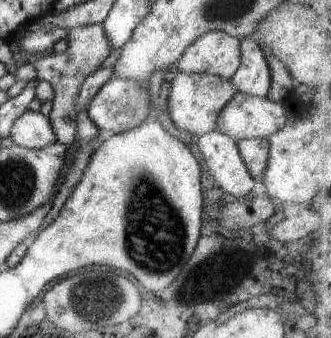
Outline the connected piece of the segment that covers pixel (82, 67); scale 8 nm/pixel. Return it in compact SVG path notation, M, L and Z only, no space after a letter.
M102 24L68 29L68 36L65 39L68 41L68 46L64 52L51 52L50 56L44 56L44 58L31 63L36 68L35 78L38 81L49 82L53 88L54 98L47 118L56 141L67 147L76 136L75 116L77 113L74 104L76 104L76 96L80 92L80 84L84 82L84 78L88 78L92 72L98 70L98 66L105 60L112 48L108 46Z

